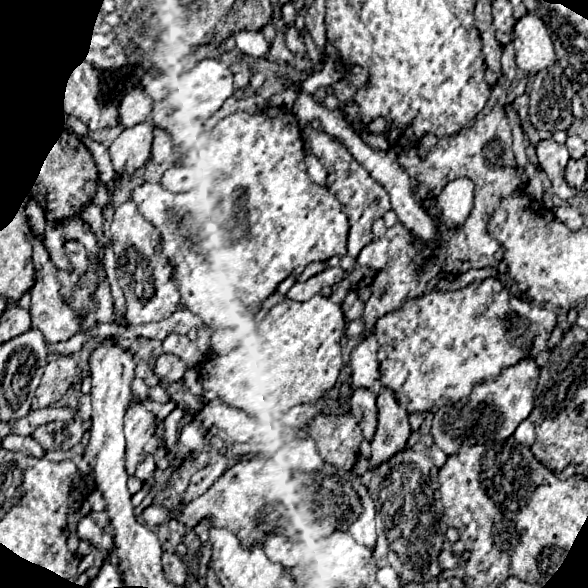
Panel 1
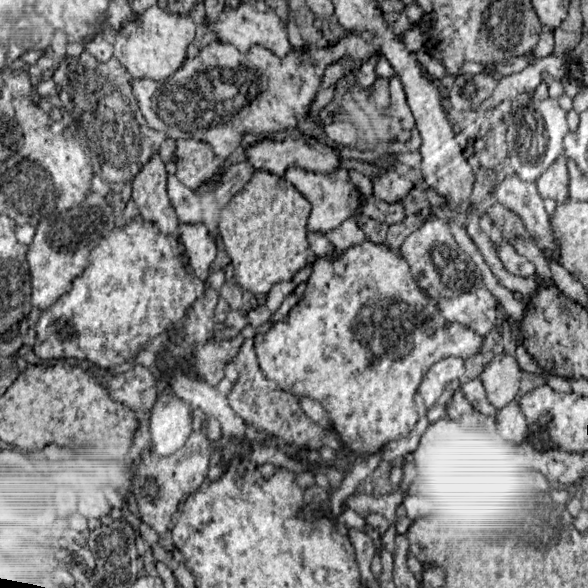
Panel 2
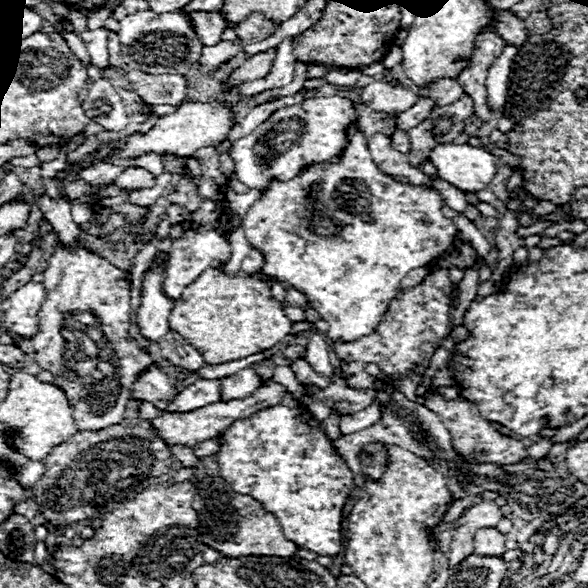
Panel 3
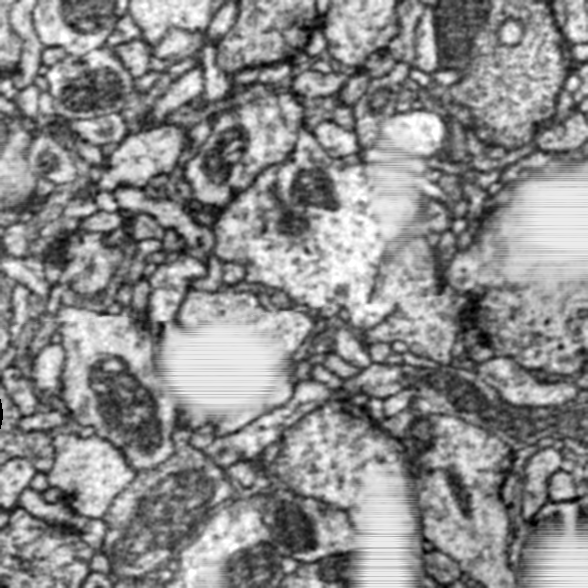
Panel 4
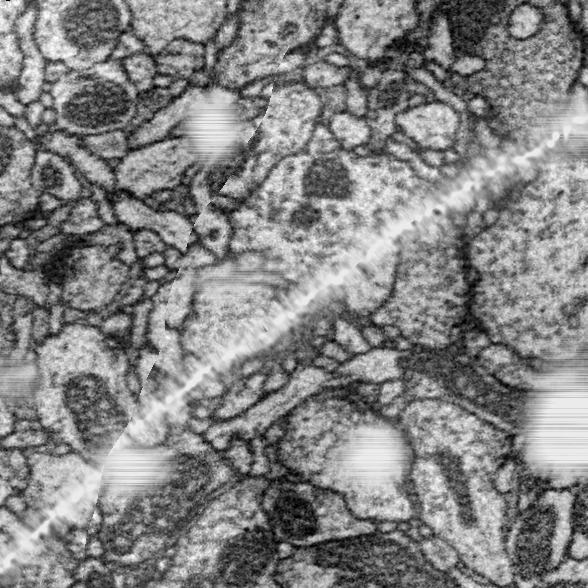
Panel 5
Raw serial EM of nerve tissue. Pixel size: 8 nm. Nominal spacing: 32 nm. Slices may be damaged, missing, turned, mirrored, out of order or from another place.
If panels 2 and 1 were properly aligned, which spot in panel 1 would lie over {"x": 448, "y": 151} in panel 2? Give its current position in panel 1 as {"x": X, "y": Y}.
{"x": 102, "y": 385}

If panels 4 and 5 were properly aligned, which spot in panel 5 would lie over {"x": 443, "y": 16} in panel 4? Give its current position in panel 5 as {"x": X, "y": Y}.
{"x": 457, "y": 6}

